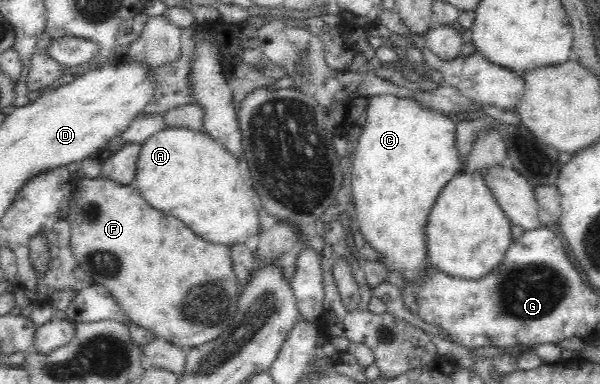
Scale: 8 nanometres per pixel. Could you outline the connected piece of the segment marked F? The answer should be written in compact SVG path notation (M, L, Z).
M97 177L96 179L80 178L76 182L76 194L72 198L74 202L70 202L70 225L71 225L71 246L78 263L82 265L85 270L94 280L99 281L116 299L119 308L126 314L126 317L134 324L152 332L155 336L160 336L170 344L181 348L182 350L189 350L191 348L212 342L218 338L230 325L233 324L233 319L237 310L237 298L240 288L238 277L233 269L233 261L231 260L230 248L228 245L210 242L198 236L192 229L190 229L184 222L180 221L174 216L164 216L162 212L155 210L152 206L146 203L142 198L140 192L134 185L121 186L111 180Z

